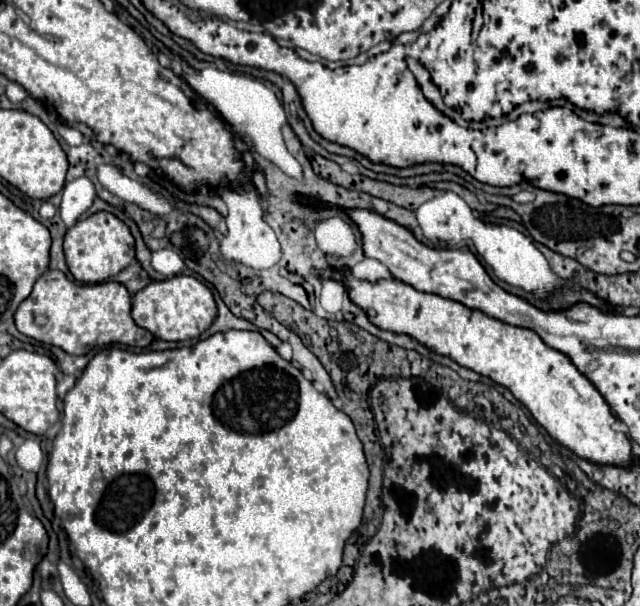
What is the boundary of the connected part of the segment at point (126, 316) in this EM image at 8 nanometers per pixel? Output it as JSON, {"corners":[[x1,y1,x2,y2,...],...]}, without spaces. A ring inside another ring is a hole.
{"corners":[[46,270,34,284,34,290,32,294,18,306,16,310,16,328,38,340,38,342,44,342,44,344,54,344,58,348,62,348,64,352,68,354,74,354,74,356,82,356,82,354,88,354,92,352,94,348,100,348,100,346,108,346,108,344,126,344,126,346,136,346,136,348,146,348,150,346,150,342,154,340,154,336,140,328,132,314,132,296,130,292,126,290,124,284,120,282,100,282,100,284,78,284,78,282,72,282,64,272,60,270],[38,316,46,316,46,320,38,320]]}

